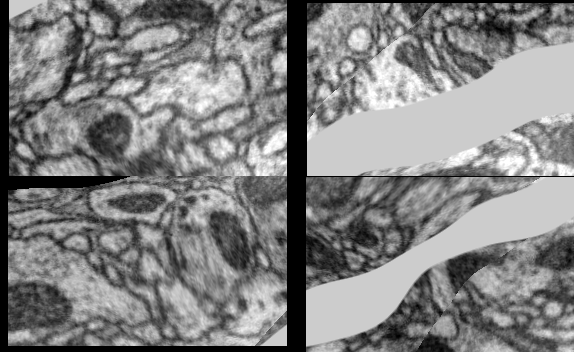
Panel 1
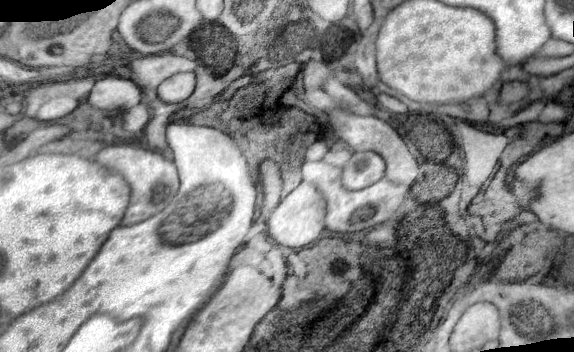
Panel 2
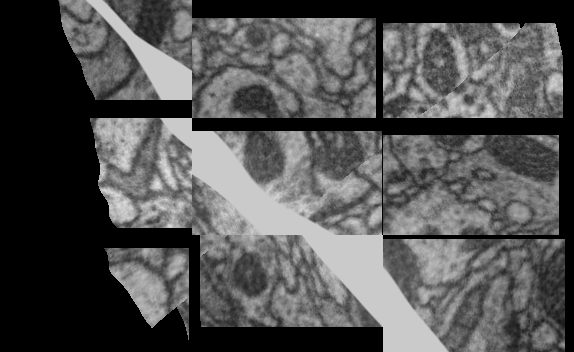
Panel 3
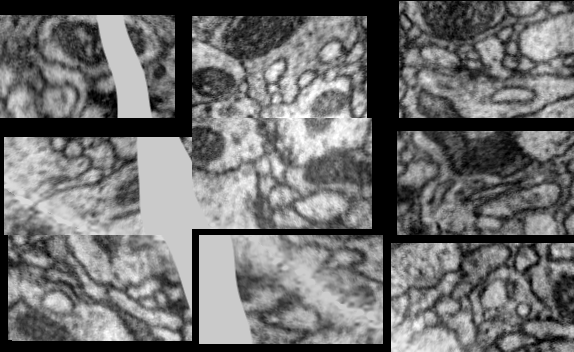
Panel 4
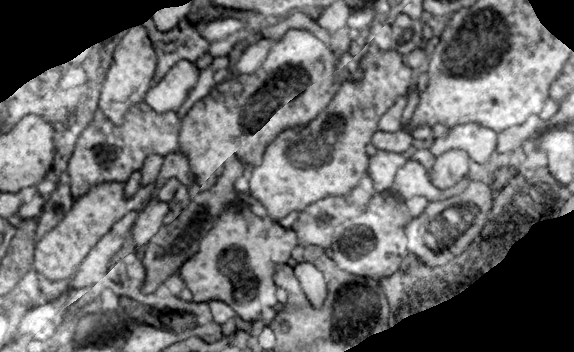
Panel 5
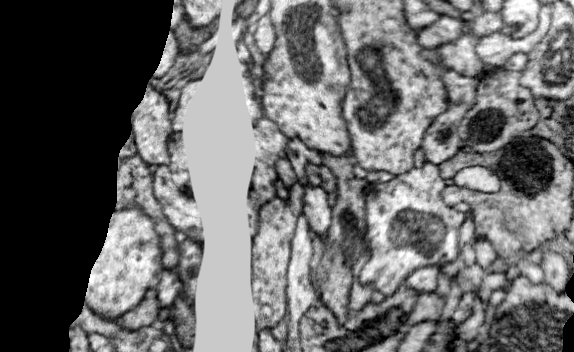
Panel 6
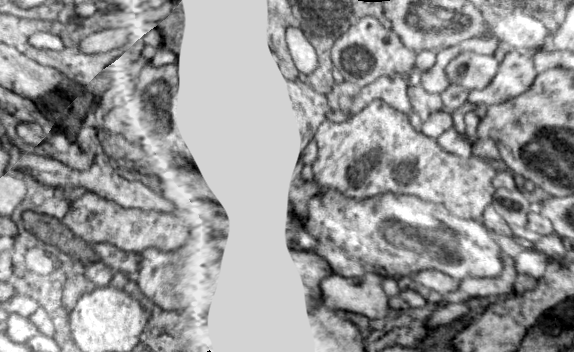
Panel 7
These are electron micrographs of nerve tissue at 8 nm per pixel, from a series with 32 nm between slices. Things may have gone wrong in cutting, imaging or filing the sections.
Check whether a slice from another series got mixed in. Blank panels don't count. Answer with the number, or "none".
2

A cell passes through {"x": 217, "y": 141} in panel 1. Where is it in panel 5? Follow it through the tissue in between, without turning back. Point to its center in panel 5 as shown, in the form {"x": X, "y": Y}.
{"x": 31, "y": 209}

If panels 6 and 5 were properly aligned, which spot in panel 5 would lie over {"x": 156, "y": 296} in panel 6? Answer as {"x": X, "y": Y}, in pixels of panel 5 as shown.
{"x": 22, "y": 199}

